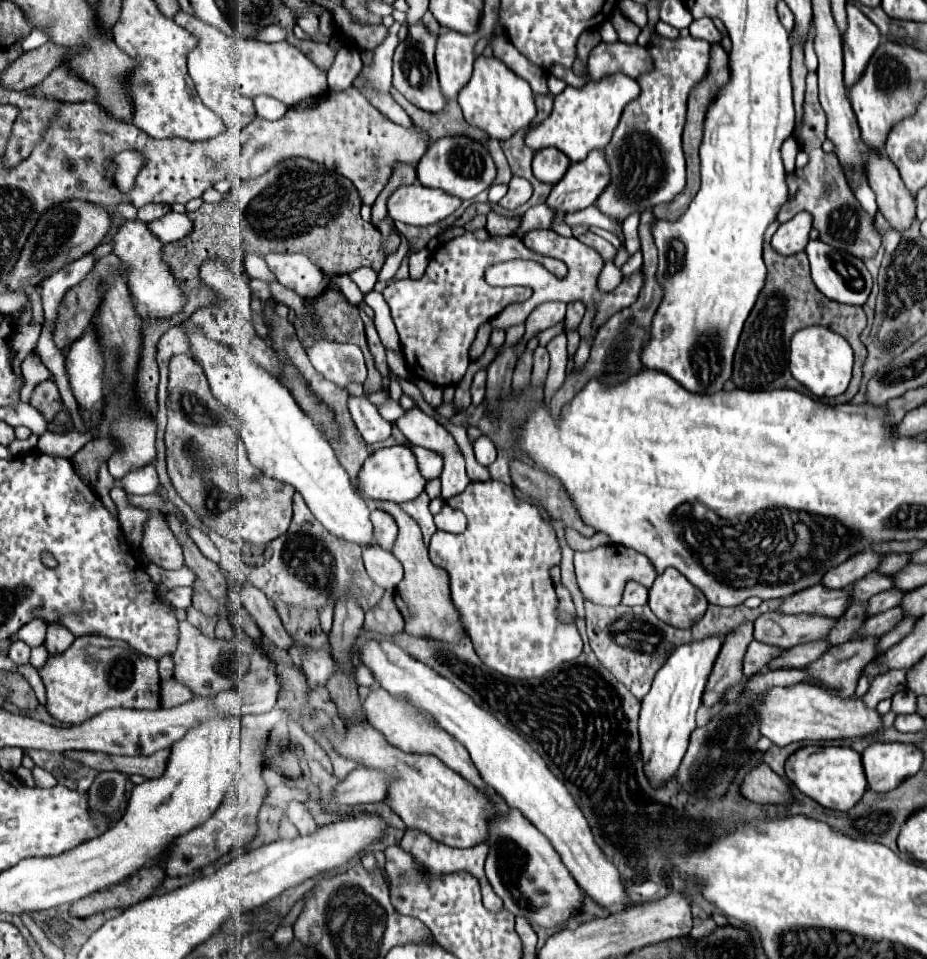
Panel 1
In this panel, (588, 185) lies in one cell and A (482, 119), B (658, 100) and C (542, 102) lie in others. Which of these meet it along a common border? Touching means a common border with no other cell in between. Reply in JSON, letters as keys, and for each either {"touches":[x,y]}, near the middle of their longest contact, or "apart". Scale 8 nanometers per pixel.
{"A":"apart","B":{"touches":[610,178]},"C":"apart"}

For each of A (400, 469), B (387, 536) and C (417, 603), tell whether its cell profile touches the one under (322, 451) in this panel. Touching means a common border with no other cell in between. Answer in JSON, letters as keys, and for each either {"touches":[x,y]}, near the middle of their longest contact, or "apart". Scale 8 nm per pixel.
{"A":{"touches":[358,492]},"B":{"touches":[372,526]},"C":{"touches":[367,505]}}

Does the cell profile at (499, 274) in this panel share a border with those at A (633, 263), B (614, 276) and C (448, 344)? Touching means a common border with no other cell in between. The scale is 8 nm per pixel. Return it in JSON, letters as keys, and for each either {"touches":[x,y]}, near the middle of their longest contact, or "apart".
{"A":{"touches":[632,274]},"B":{"touches":[597,281]},"C":{"touches":[525,286]}}

